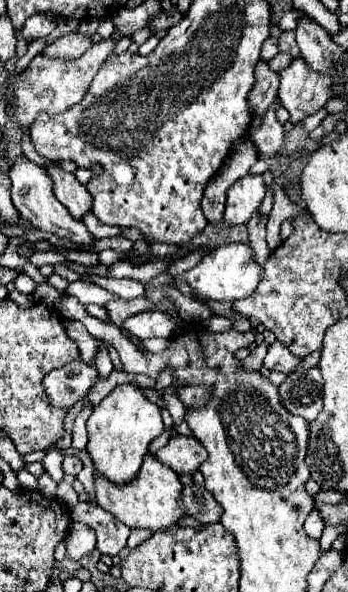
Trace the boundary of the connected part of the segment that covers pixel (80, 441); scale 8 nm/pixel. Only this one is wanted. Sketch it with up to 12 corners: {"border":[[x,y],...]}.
{"border":[[92,403],[84,405],[74,421],[72,447],[86,447],[86,421],[94,411]]}

